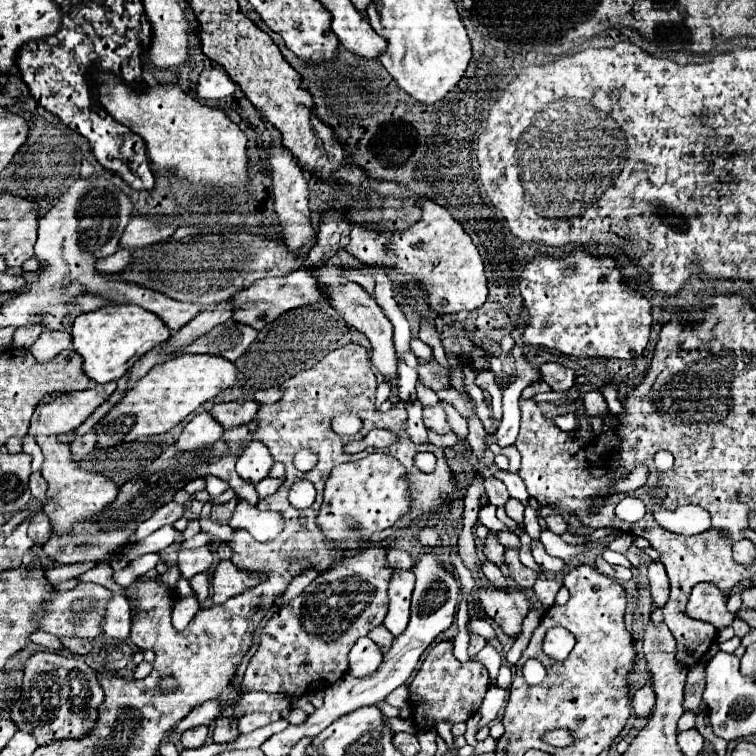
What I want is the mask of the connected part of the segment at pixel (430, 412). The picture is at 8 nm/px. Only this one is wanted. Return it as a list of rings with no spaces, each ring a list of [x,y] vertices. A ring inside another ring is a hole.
[[[435,405],[435,407],[425,407],[423,409],[423,423],[427,429],[433,429],[437,433],[447,433],[451,431],[451,427],[447,425],[445,421],[445,413],[441,409],[441,405]]]

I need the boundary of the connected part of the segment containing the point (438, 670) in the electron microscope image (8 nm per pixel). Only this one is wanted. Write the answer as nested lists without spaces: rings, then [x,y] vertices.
[[[443,641],[437,643],[429,655],[425,657],[417,677],[409,683],[409,703],[411,703],[411,719],[419,729],[433,729],[439,723],[463,723],[471,715],[477,713],[481,701],[489,689],[489,675],[481,663],[461,663],[453,655],[453,643]]]

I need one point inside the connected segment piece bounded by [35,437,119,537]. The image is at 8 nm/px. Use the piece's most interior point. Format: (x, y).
(73, 495)

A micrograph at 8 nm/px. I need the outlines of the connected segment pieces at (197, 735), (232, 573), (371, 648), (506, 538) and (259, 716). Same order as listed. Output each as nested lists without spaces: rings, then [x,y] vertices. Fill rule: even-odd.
[[[199,725],[199,727],[193,727],[189,731],[185,731],[181,735],[181,743],[185,749],[195,749],[195,747],[203,747],[205,741],[207,741],[207,725]]]
[[[221,561],[211,577],[213,585],[213,603],[225,603],[229,597],[241,593],[247,587],[247,581],[253,581],[251,575],[237,569],[233,561]]]
[[[361,637],[351,647],[349,673],[353,677],[365,677],[365,675],[373,673],[381,665],[381,661],[383,661],[383,655],[381,655],[379,647],[369,637]]]
[[[511,529],[499,531],[499,533],[495,533],[495,535],[497,535],[497,539],[499,539],[499,543],[501,543],[503,547],[515,547],[515,549],[519,549],[519,537],[517,537]]]
[[[273,711],[273,713],[249,713],[249,715],[243,715],[239,719],[239,731],[241,733],[249,733],[249,731],[255,731],[263,725],[269,725],[273,721],[277,721],[281,717],[279,711]]]

